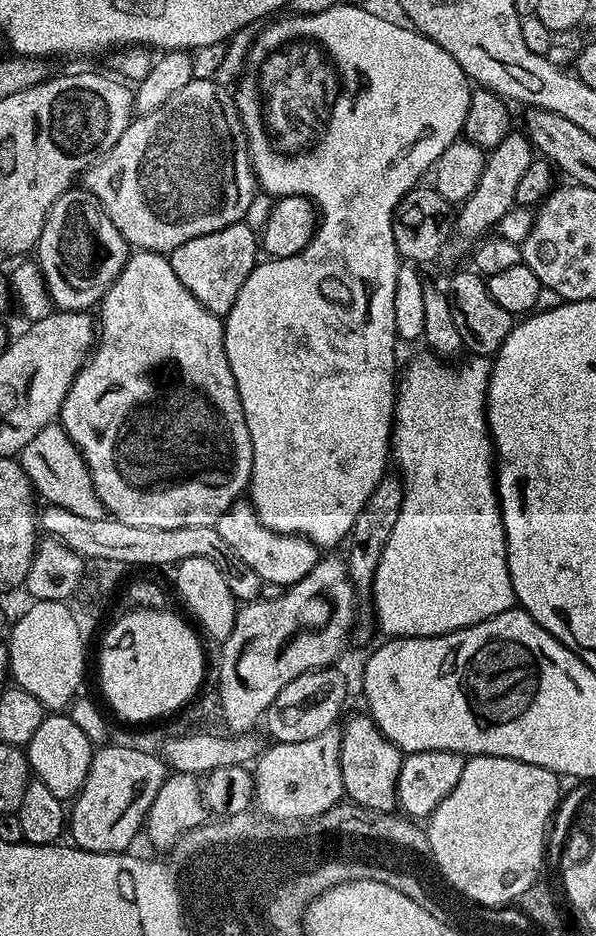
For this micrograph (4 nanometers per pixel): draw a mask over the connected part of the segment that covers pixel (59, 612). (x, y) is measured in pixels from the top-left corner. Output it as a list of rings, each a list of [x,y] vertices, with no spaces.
[[[38,600],[33,601],[30,606],[31,607],[17,620],[17,622],[15,619],[15,622],[11,625],[8,632],[8,634],[10,634],[10,638],[6,641],[6,647],[8,650],[9,675],[17,687],[23,688],[30,694],[34,694],[34,696],[38,698],[46,708],[58,710],[61,709],[58,707],[62,705],[65,707],[75,697],[76,693],[74,692],[77,690],[80,682],[84,678],[84,672],[86,670],[86,640],[80,634],[80,629],[78,628],[78,623],[76,622],[74,616],[75,611],[72,608],[69,609],[68,607],[70,606],[65,601]]]

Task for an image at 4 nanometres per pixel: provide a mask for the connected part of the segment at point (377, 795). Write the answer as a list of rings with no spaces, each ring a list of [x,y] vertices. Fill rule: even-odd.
[[[361,714],[343,721],[344,728],[340,732],[340,765],[342,766],[342,782],[344,796],[352,804],[370,811],[395,813],[396,787],[400,773],[402,753],[378,730],[371,716]]]

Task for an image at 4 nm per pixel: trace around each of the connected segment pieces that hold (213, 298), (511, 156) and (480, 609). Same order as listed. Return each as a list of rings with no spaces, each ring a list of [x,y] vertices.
[[[241,222],[231,224],[222,230],[214,230],[214,234],[202,234],[202,238],[190,238],[190,242],[182,242],[168,256],[170,266],[174,266],[174,274],[182,281],[182,286],[206,306],[215,316],[225,317],[238,298],[238,290],[250,278],[258,263],[258,232],[251,224]]]
[[[512,130],[504,141],[487,153],[482,170],[482,178],[478,186],[474,186],[474,194],[466,198],[454,216],[454,232],[457,237],[476,242],[489,230],[499,225],[503,216],[513,211],[518,194],[518,181],[526,175],[526,169],[534,158],[534,149],[528,137],[519,131]]]
[[[427,354],[428,356],[416,356],[408,364],[408,369],[403,369],[402,379],[398,384],[398,391],[396,392],[396,402],[394,405],[394,419],[392,421],[392,439],[390,441],[390,456],[401,468],[399,471],[402,473],[404,482],[404,501],[402,502],[402,510],[398,514],[398,522],[394,522],[394,530],[390,534],[390,538],[384,544],[384,549],[380,555],[378,562],[378,570],[374,574],[374,582],[370,589],[372,595],[372,604],[376,607],[376,624],[385,633],[383,634],[388,638],[395,638],[398,636],[445,636],[451,632],[457,632],[463,628],[474,626],[483,620],[494,618],[498,614],[502,614],[506,610],[517,607],[516,595],[514,594],[514,586],[510,582],[510,570],[508,569],[508,543],[506,542],[506,534],[504,533],[504,519],[500,516],[500,497],[496,490],[496,476],[494,475],[494,445],[492,443],[492,434],[488,431],[488,417],[486,415],[486,397],[488,395],[488,380],[492,377],[492,366],[487,356],[472,356],[468,358],[461,368],[451,368],[451,363],[445,362],[441,357],[435,354]]]

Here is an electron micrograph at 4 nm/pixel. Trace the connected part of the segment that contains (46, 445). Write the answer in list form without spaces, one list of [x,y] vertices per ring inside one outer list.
[[[59,422],[38,430],[38,434],[34,434],[34,438],[30,438],[30,442],[18,454],[18,459],[30,478],[33,493],[41,501],[62,510],[70,510],[70,514],[78,514],[81,518],[102,518],[106,515],[104,504],[94,490],[94,482],[82,454]]]

